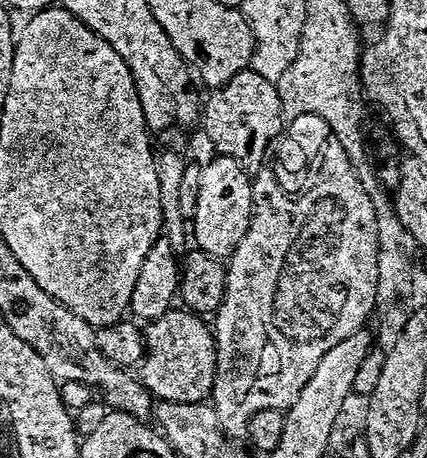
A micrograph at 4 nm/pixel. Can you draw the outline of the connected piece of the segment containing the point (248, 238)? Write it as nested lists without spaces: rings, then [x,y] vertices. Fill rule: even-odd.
[[[317,114],[292,116],[286,125],[285,135],[278,141],[274,152],[275,160],[268,159],[258,169],[259,177],[256,175],[251,181],[251,225],[245,230],[241,242],[226,261],[227,291],[223,294],[219,311],[213,316],[216,367],[215,386],[211,389],[209,400],[223,431],[231,438],[247,436],[247,427],[253,414],[257,414],[257,410],[290,408],[294,400],[301,394],[305,382],[309,382],[309,378],[313,378],[313,370],[317,370],[317,362],[321,362],[325,350],[333,350],[333,346],[337,346],[337,342],[341,342],[341,338],[349,338],[349,334],[364,327],[368,323],[367,315],[370,317],[375,310],[374,291],[377,290],[378,280],[377,218],[373,210],[373,202],[369,198],[366,188],[363,187],[356,165],[352,164],[345,154],[337,134],[333,134],[329,122],[325,122],[325,118],[317,118]]]

